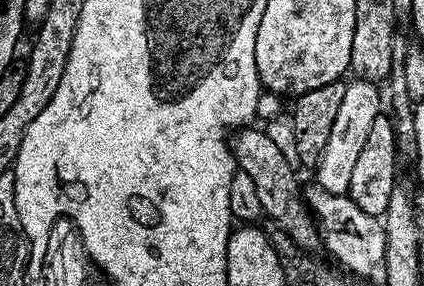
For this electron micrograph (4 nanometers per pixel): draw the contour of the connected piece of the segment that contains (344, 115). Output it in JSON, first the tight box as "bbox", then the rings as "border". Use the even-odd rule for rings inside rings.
{"bbox":[314,80,382,194],"border":[[[367,80],[348,82],[346,96],[342,96],[342,108],[338,108],[338,120],[334,120],[334,128],[330,128],[330,140],[326,140],[326,148],[322,148],[322,156],[314,167],[315,185],[326,192],[347,194],[358,155],[362,153],[362,147],[366,145],[370,128],[374,128],[374,120],[378,120],[378,116],[382,113],[380,89],[377,83]]]}

